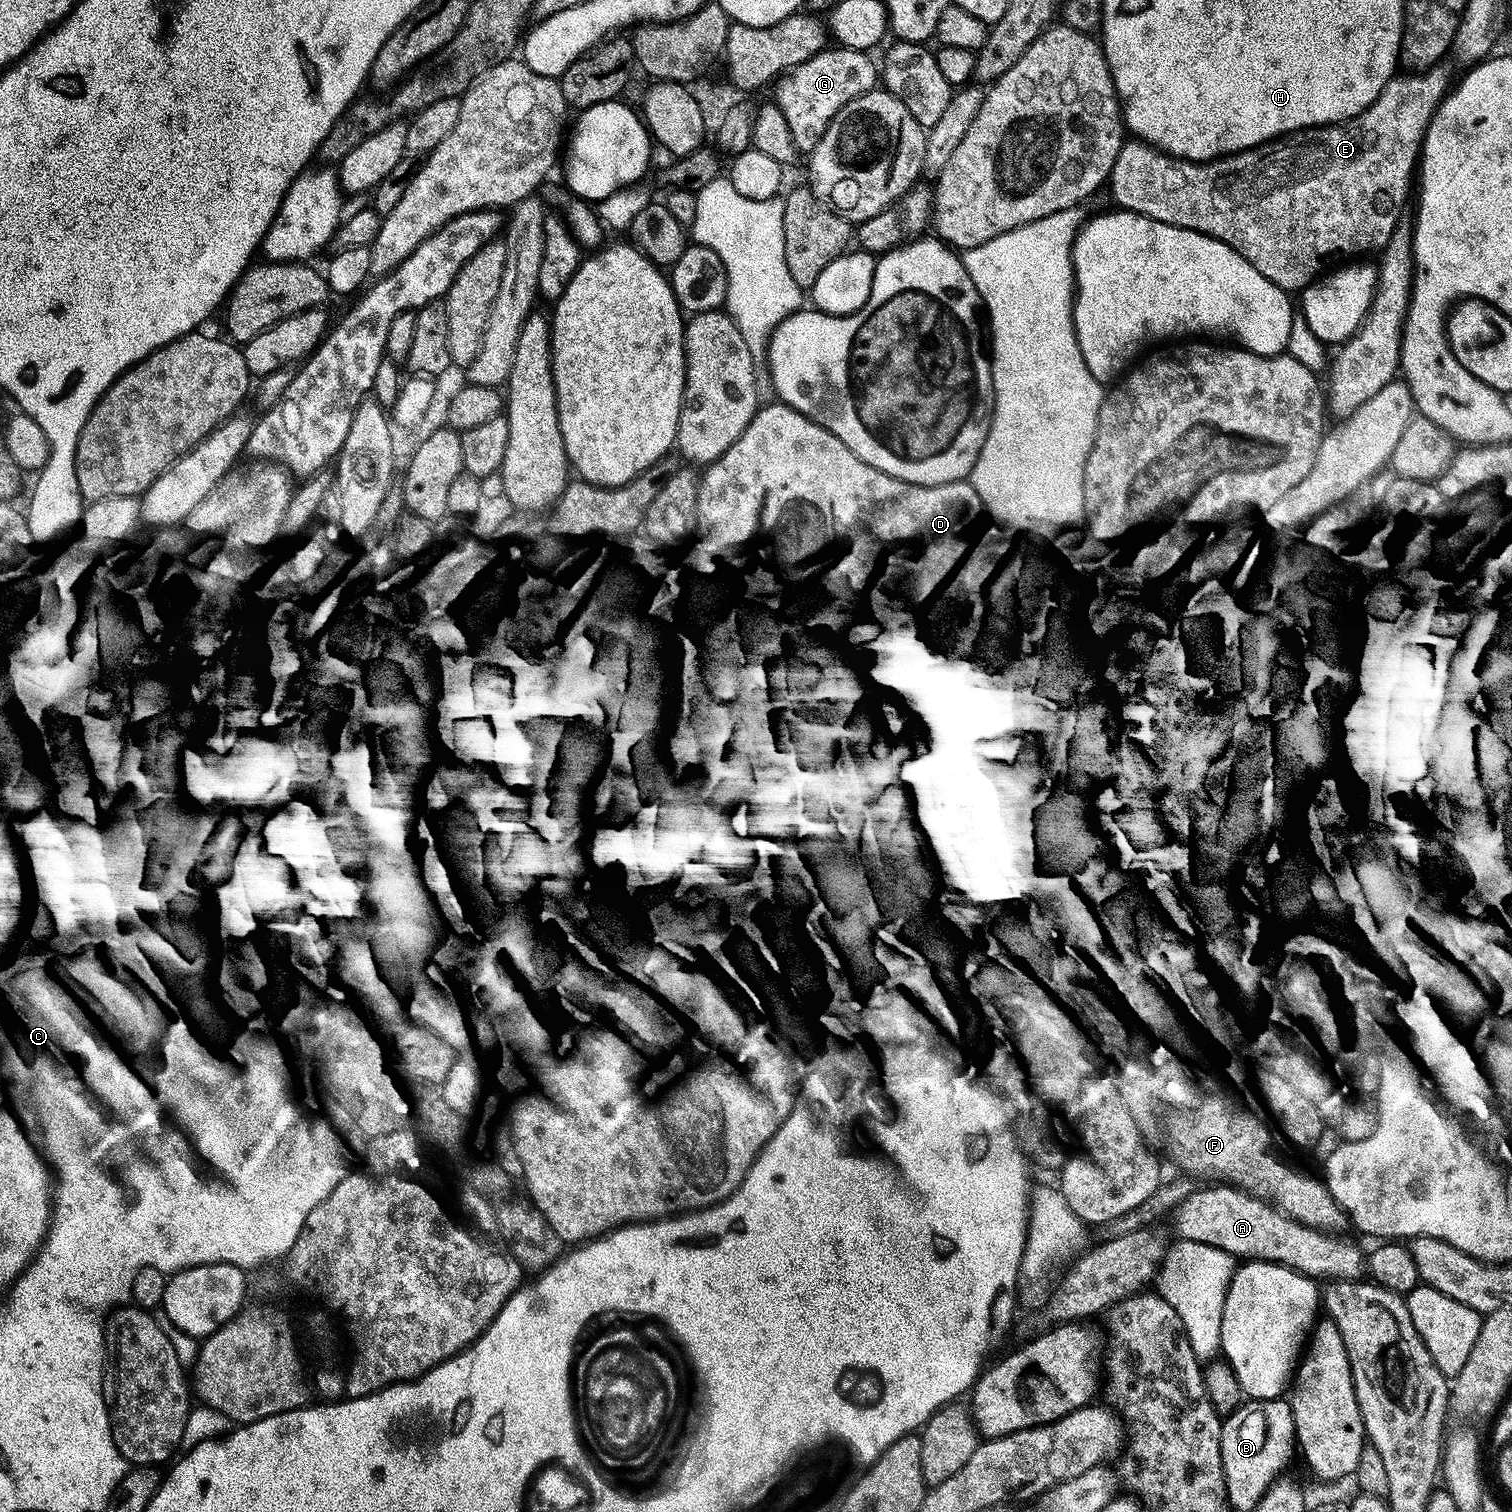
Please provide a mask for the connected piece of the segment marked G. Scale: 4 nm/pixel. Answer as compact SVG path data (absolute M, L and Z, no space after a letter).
M828 46L823 52L814 54L814 58L796 68L789 68L779 77L774 102L786 116L790 134L801 153L811 153L812 147L822 138L826 126L830 126L842 106L877 87L878 64L870 57L867 51Z

